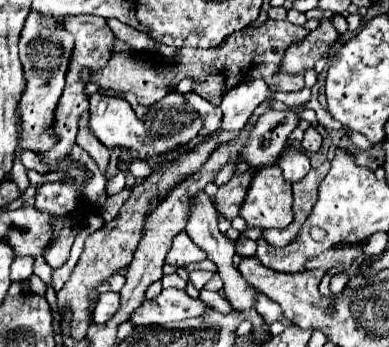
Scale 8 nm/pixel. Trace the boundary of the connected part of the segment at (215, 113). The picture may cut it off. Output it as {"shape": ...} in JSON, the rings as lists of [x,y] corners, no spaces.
{"shape":[[[188,92],[188,94],[186,94],[186,102],[188,102],[188,104],[202,116],[202,120],[204,120],[204,130],[202,130],[200,134],[208,134],[210,130],[216,130],[216,128],[220,126],[222,112],[220,112],[218,106],[206,102],[204,98],[200,98],[200,96],[194,94],[194,92]]]}

